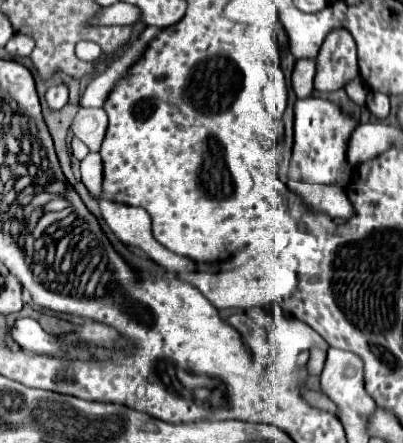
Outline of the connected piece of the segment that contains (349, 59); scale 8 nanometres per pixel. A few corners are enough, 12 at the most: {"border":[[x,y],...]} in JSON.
{"border":[[345,29],[331,31],[317,55],[315,89],[355,79],[357,51]]}

